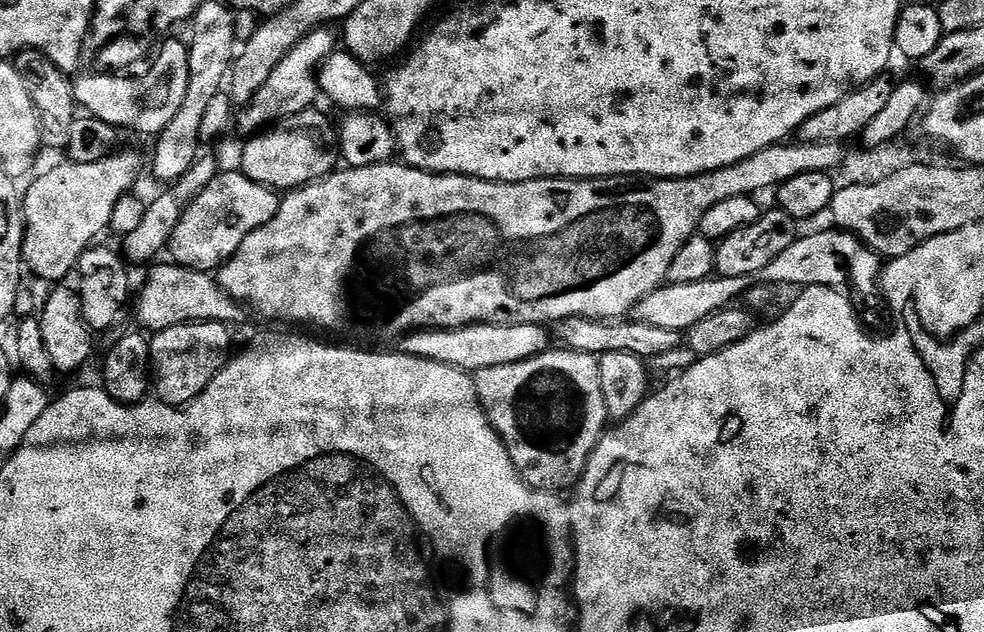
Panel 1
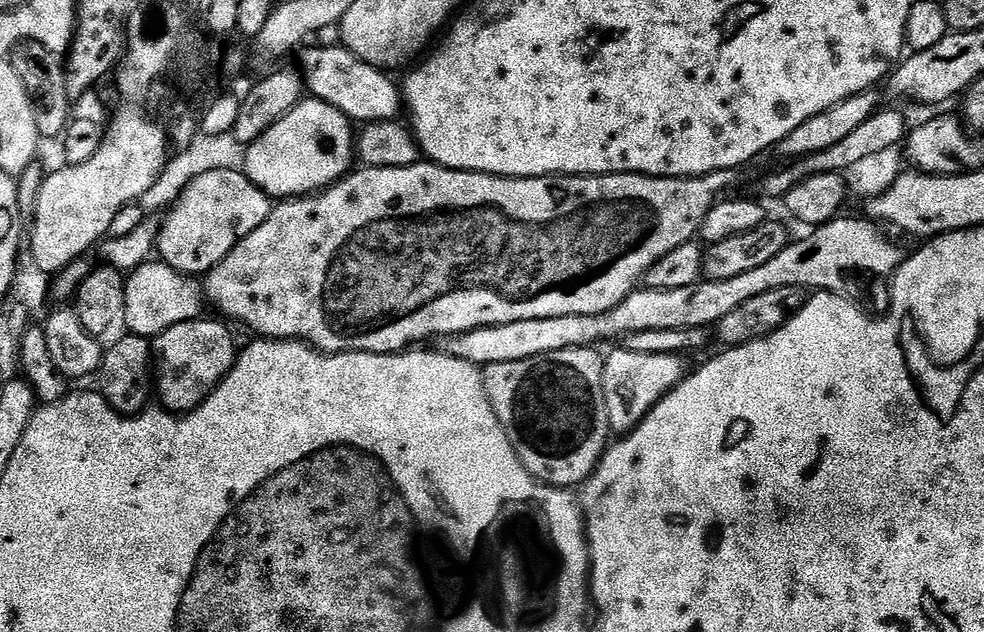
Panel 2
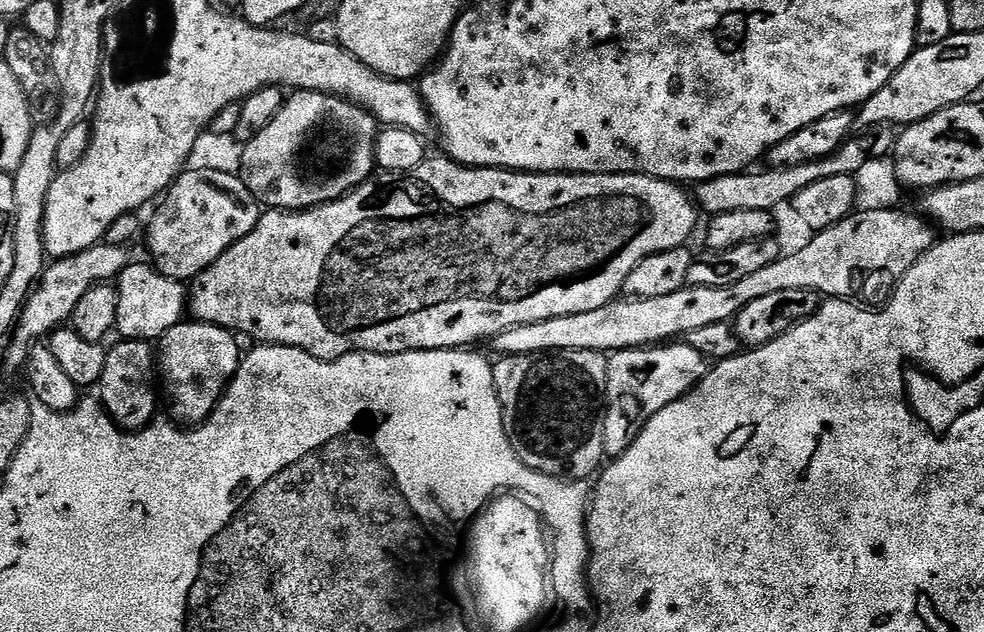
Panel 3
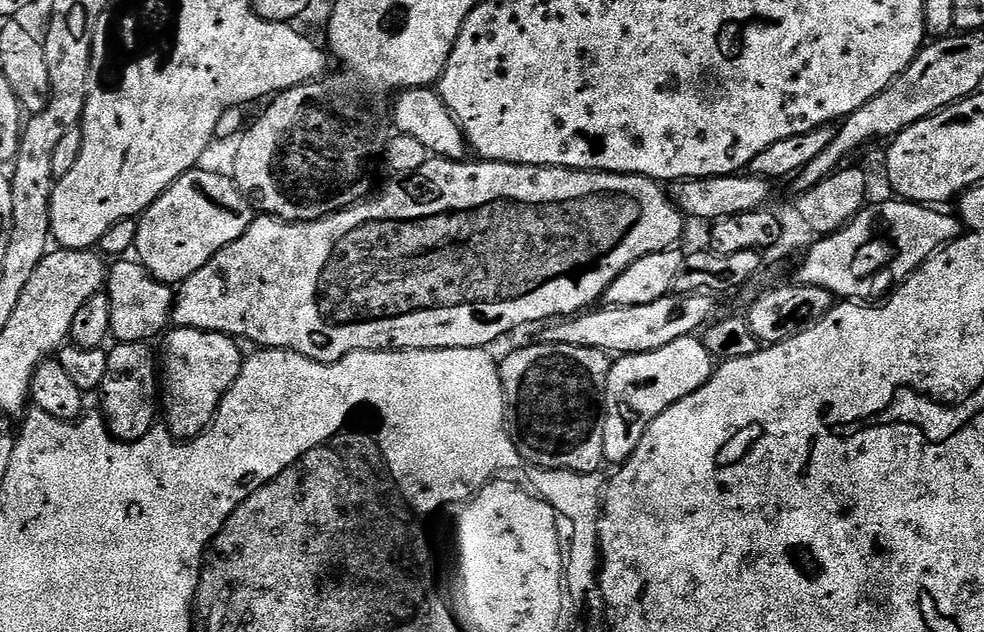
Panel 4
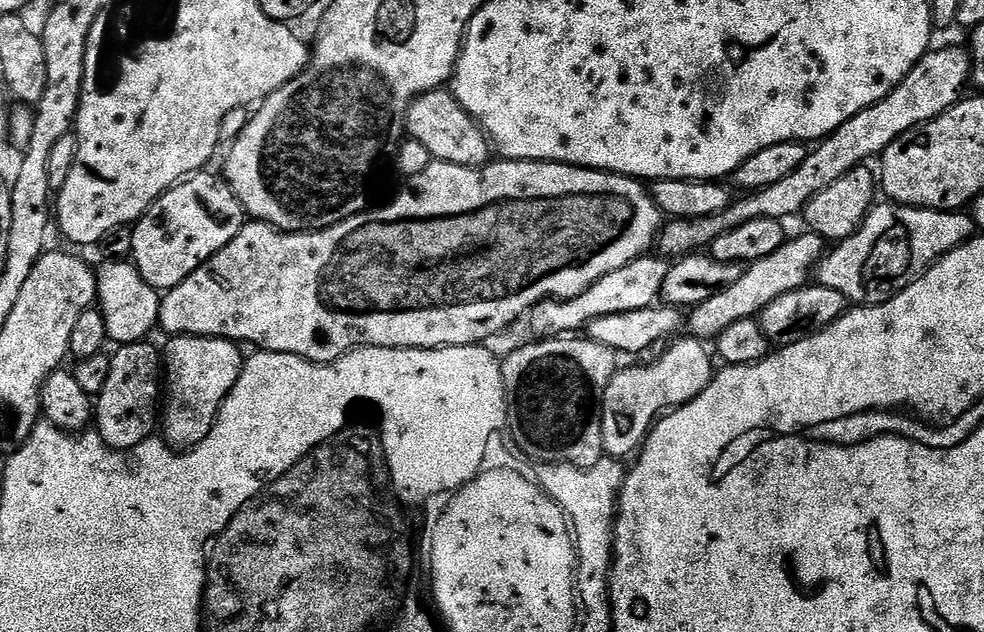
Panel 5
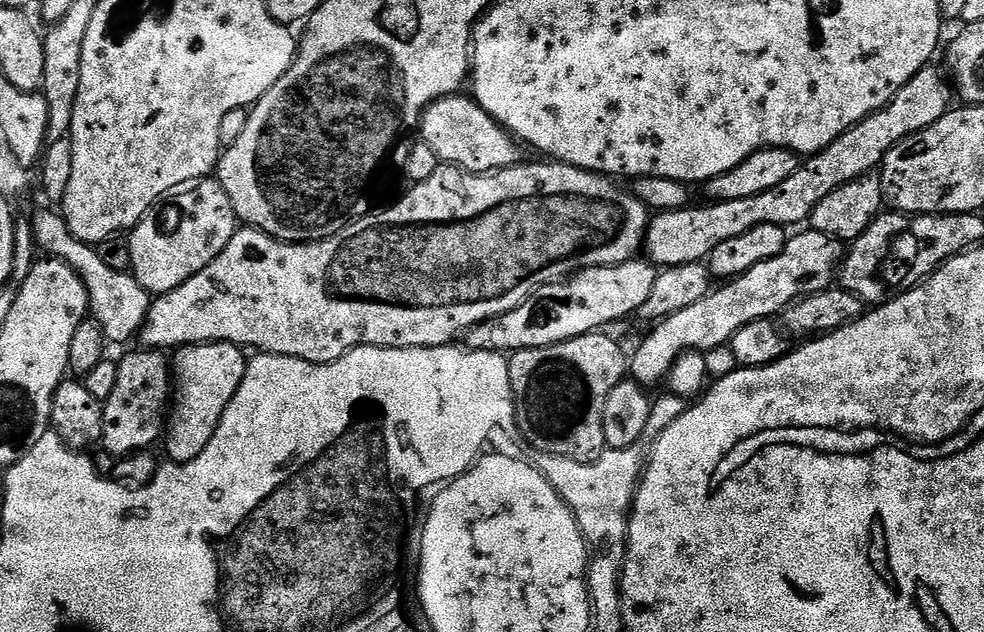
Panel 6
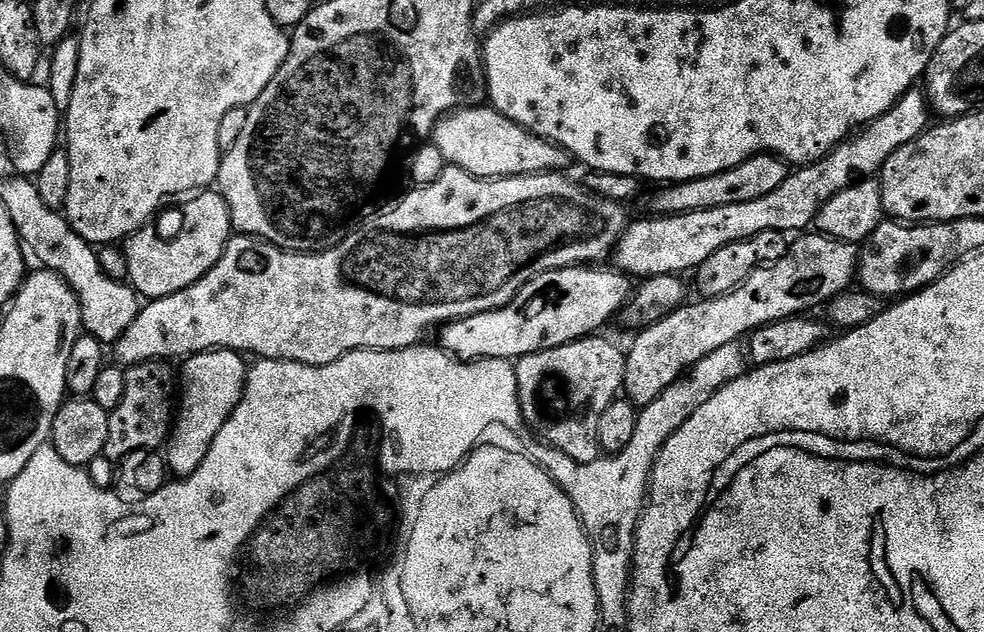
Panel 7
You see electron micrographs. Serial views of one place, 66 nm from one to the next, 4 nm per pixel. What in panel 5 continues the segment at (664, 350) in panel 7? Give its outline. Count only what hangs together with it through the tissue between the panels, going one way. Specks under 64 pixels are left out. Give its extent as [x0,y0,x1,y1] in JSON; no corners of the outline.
[686,230,826,342]

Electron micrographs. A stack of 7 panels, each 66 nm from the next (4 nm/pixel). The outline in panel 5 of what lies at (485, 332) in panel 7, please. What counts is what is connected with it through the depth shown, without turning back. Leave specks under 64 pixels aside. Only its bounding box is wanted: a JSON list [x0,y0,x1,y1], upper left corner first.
[526,254,670,338]

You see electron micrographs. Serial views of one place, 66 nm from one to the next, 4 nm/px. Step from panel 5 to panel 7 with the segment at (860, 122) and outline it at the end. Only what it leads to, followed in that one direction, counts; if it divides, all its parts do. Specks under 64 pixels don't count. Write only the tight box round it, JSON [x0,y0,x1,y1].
[615,86,930,281]

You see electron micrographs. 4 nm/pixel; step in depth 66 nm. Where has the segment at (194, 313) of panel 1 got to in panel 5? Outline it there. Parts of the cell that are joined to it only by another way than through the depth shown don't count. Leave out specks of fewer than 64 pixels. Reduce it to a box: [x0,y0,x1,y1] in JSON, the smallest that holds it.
[96,260,161,345]

